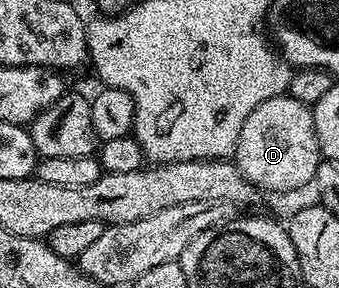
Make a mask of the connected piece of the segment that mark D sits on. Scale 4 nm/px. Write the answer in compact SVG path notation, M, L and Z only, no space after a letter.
M289 95L264 99L248 119L244 119L244 127L240 127L240 139L236 143L232 160L238 169L259 189L270 193L290 193L293 189L302 189L313 182L320 164L318 140L314 130L314 110L309 105L292 99Z

